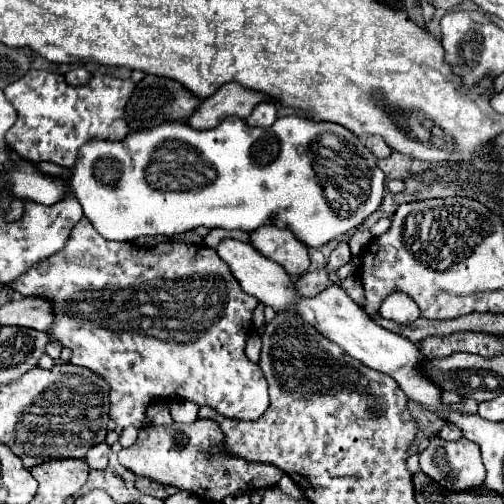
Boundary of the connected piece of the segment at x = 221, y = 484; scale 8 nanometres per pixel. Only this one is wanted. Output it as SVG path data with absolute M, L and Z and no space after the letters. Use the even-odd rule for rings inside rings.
M197 419L191 425L173 423L167 427L147 425L139 429L137 443L119 451L119 463L133 471L135 475L149 477L163 485L173 485L177 489L185 489L193 493L201 501L221 503L223 497L245 491L251 493L255 489L275 487L283 477L281 469L275 469L267 463L251 463L233 455L221 455L223 433L215 421ZM221 457L221 459L217 459Z

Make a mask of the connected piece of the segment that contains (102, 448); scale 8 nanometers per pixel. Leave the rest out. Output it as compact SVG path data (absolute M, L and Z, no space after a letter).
M107 443L101 445L93 445L93 449L89 449L85 461L91 469L105 469L107 467L107 455L109 455L111 447Z

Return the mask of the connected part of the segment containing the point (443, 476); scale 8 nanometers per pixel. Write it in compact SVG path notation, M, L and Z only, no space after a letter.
M437 435L429 439L429 447L421 453L421 471L449 491L473 491L485 481L485 465L473 441L441 441Z

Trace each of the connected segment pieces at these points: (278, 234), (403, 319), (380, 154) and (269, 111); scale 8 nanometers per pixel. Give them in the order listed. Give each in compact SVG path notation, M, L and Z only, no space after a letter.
M275 225L261 227L257 233L251 233L251 245L259 249L265 257L283 265L289 275L303 275L309 267L307 245L303 245L289 229Z
M391 293L383 301L379 315L395 323L413 323L419 317L419 309L411 297L405 297L405 293Z
M371 135L371 137L367 139L367 147L371 149L371 153L373 153L377 159L383 159L383 157L389 157L389 155L391 155L389 145L387 145L379 135Z
M263 103L253 109L253 113L247 117L247 123L251 127L271 127L277 121L277 107L273 103Z

